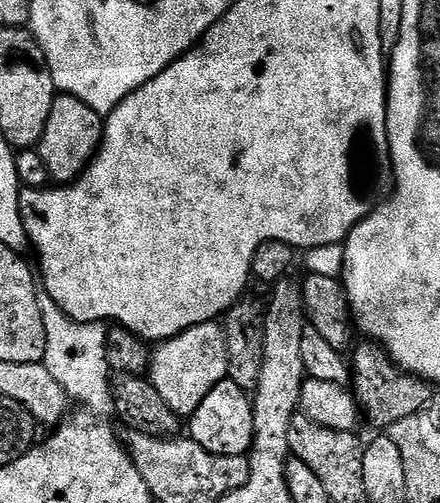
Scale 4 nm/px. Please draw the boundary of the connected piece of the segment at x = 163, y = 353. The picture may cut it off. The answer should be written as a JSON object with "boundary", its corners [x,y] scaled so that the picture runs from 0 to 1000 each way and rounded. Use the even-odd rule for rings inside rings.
{"boundary":[[[473,642],[450,646],[436,654],[423,654],[416,662],[405,662],[398,670],[386,670],[382,678],[368,680],[361,694],[341,704],[339,710],[339,755],[357,773],[359,783],[375,801],[407,827],[409,833],[432,831],[434,823],[448,817],[457,797],[466,793],[484,769],[518,751],[516,746],[516,668],[507,662],[507,648],[498,642]]]}

